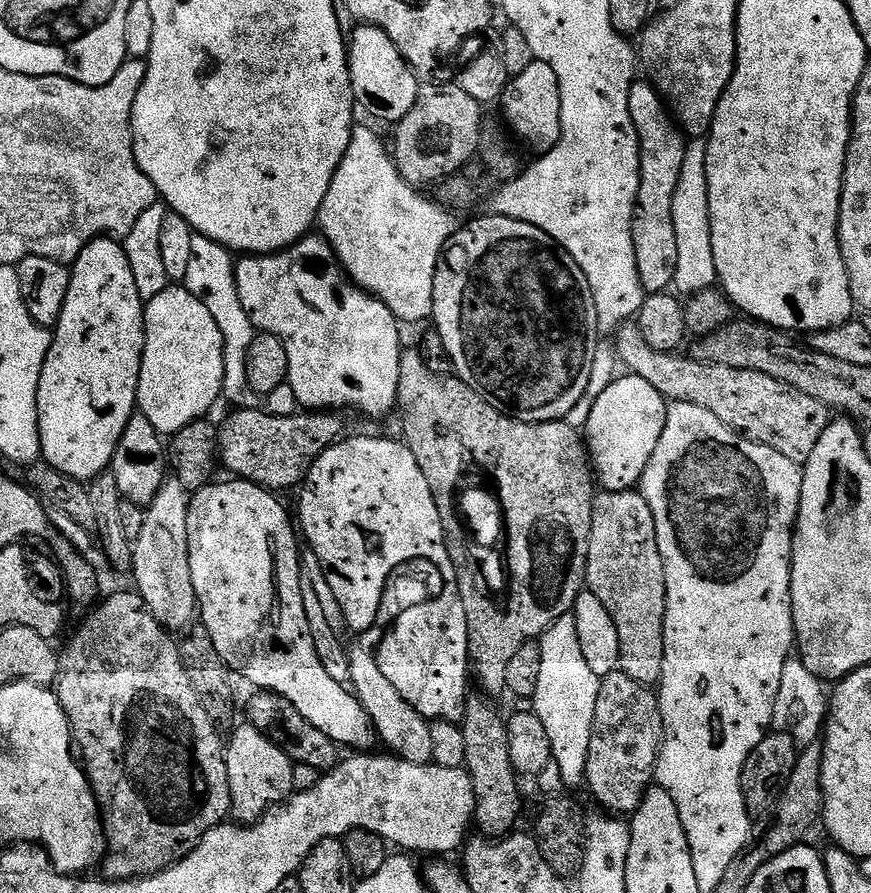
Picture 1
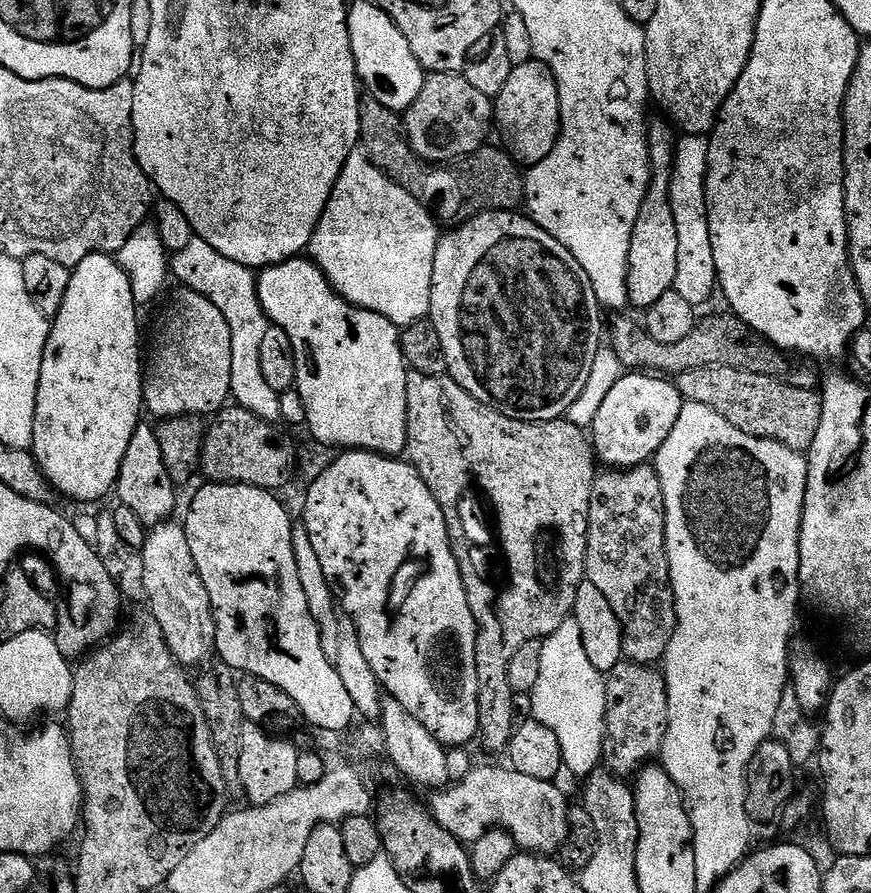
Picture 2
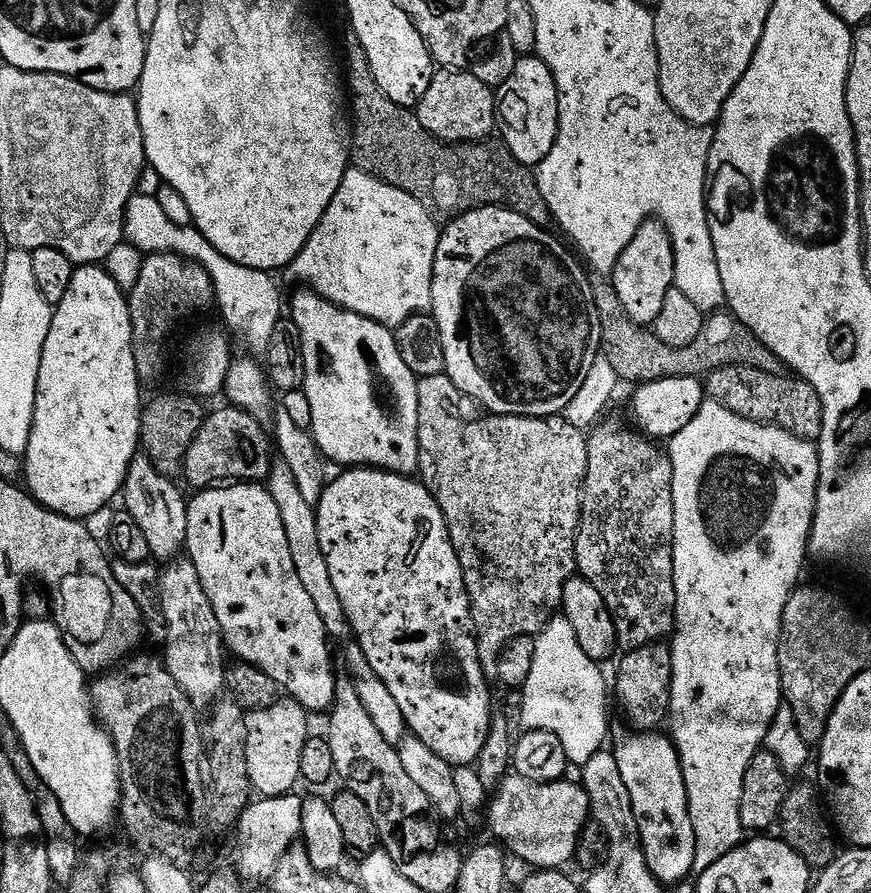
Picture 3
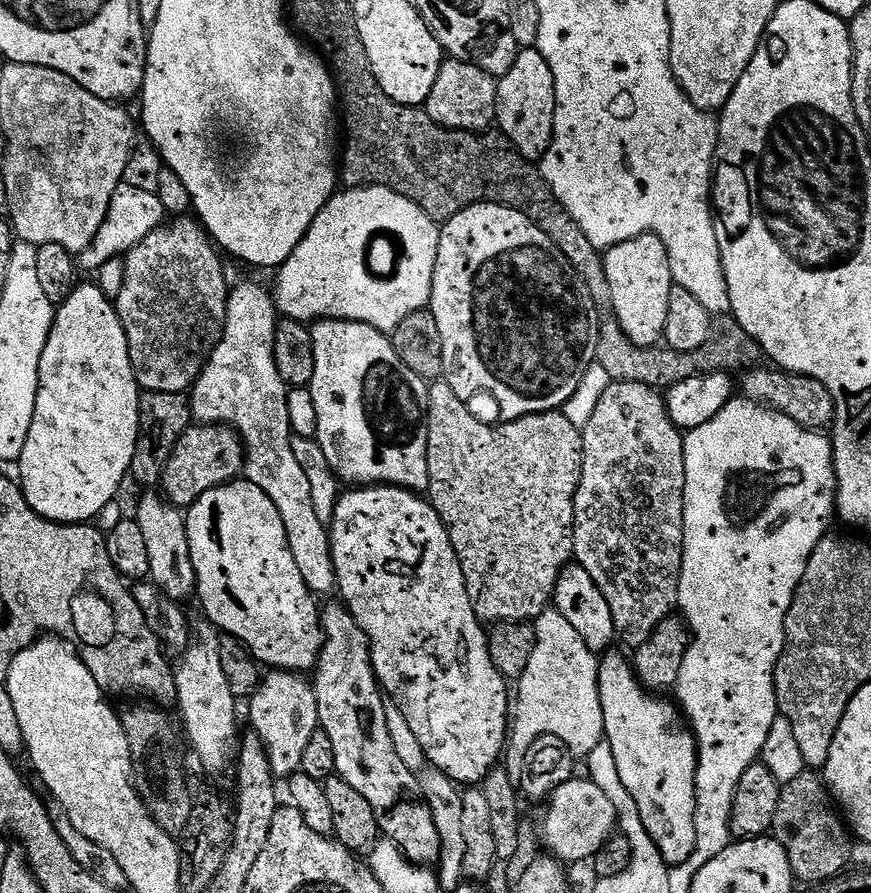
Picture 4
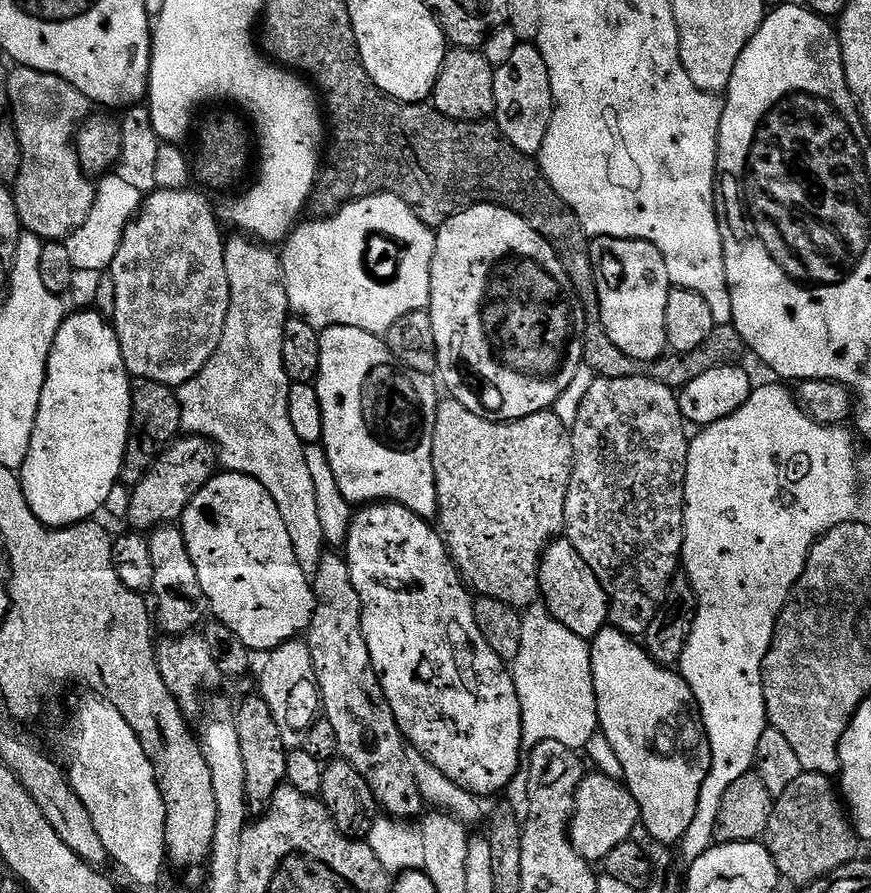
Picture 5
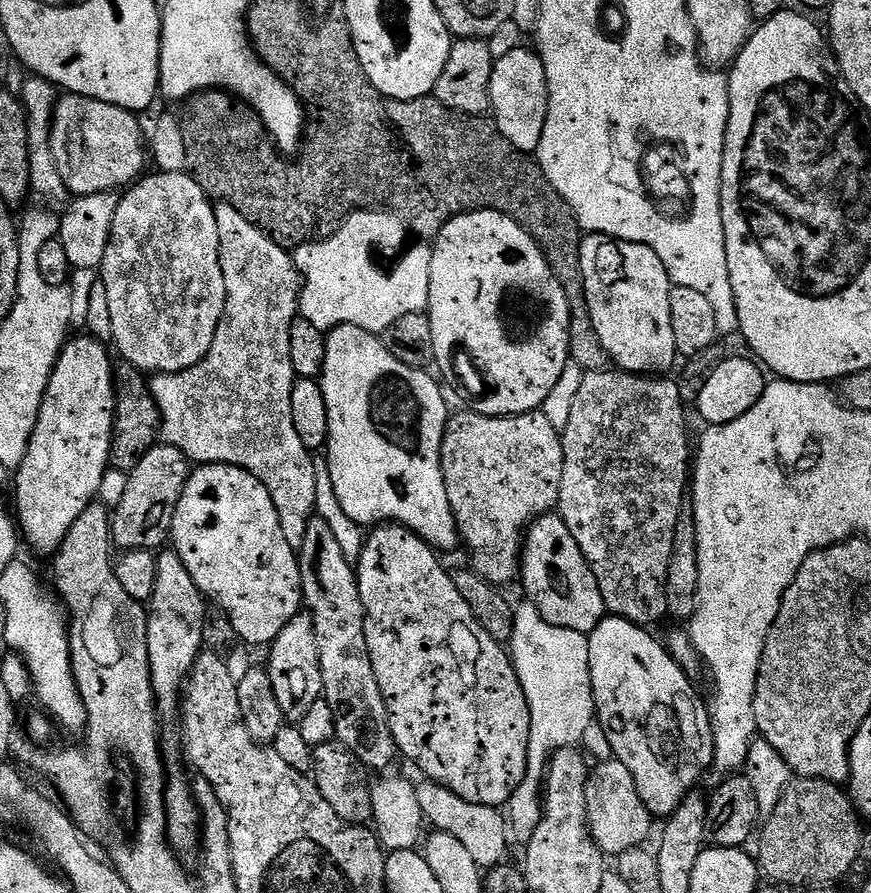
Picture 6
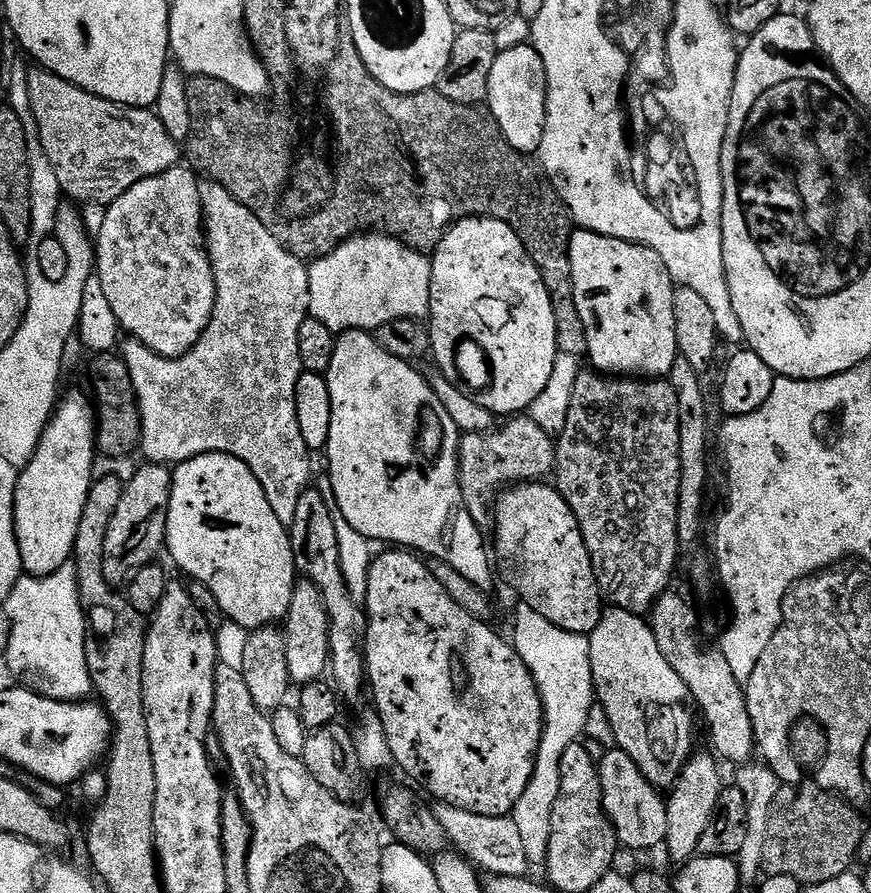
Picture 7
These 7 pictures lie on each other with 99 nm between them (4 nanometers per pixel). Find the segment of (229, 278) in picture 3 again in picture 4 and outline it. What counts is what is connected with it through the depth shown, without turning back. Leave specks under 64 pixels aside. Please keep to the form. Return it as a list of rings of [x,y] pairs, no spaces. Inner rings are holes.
[[[125,182],[118,186],[111,198],[110,210],[107,211],[106,221],[95,235],[94,242],[84,252],[79,253],[78,266],[81,271],[98,270],[96,283],[106,296],[115,300],[124,285],[124,263],[120,257],[138,244],[147,234],[152,233],[165,223],[168,213],[162,206],[161,199],[153,189],[148,190]],[[117,256],[117,260],[113,260]]]

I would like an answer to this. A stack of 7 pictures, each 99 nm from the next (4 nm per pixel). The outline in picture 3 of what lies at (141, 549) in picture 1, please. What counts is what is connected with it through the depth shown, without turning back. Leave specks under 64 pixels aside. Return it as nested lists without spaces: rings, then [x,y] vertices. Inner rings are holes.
[[[177,558],[161,571],[158,607],[164,611],[168,623],[168,645],[162,651],[165,668],[197,709],[215,705],[219,692],[226,688],[226,645],[214,606],[210,606],[210,598],[206,598],[206,590],[202,590],[198,570],[191,560]]]

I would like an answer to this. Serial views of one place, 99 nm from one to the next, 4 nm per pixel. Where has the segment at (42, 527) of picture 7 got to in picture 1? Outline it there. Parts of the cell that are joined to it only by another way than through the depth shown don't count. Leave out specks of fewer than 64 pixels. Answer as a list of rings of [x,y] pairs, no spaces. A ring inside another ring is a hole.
[[[100,236],[91,240],[78,254],[76,263],[71,265],[70,290],[66,294],[66,306],[62,306],[62,314],[58,318],[56,327],[52,332],[52,345],[46,354],[46,362],[42,366],[42,374],[38,382],[38,398],[36,409],[38,410],[38,430],[40,431],[40,455],[43,463],[49,464],[51,468],[58,469],[75,480],[91,482],[103,472],[112,467],[112,459],[118,446],[118,438],[122,438],[122,430],[126,430],[126,422],[137,411],[136,395],[138,394],[138,378],[140,377],[140,355],[144,352],[144,306],[140,300],[137,283],[134,282],[134,273],[127,261],[126,250],[123,243],[106,236]]]

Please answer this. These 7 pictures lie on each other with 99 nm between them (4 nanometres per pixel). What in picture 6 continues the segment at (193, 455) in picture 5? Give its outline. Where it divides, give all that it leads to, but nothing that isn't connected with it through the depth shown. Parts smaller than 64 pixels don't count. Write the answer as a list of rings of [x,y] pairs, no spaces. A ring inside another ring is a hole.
[[[158,442],[127,473],[124,489],[120,492],[120,501],[111,513],[112,542],[117,549],[125,552],[134,550],[160,550],[169,543],[172,535],[172,523],[182,490],[190,475],[190,461],[182,450],[169,444]]]

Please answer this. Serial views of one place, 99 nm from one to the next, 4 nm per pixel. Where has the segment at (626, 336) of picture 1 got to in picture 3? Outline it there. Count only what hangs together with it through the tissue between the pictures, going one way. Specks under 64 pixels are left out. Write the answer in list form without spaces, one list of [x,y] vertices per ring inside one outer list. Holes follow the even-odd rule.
[[[719,368],[708,373],[706,392],[726,410],[755,424],[772,424],[803,440],[819,441],[824,425],[824,407],[805,380],[792,374],[775,376],[757,368]]]

